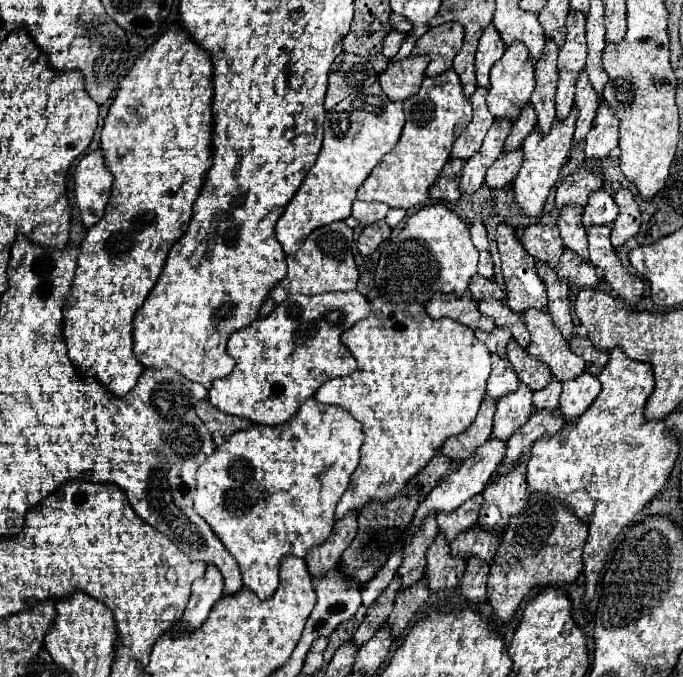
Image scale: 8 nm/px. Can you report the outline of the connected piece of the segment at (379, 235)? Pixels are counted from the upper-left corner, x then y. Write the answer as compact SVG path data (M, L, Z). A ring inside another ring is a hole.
M378 221L378 223L372 223L368 225L360 237L358 237L358 251L362 255L370 255L376 251L376 247L390 235L390 227L386 221Z

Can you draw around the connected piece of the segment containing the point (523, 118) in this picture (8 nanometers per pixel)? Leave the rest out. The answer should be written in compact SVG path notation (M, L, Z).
M526 103L526 107L524 107L522 113L520 113L520 117L518 117L518 119L514 121L514 125L512 125L512 131L510 131L508 139L506 139L504 149L506 149L506 151L518 149L518 147L522 145L522 141L526 139L526 135L528 135L534 127L536 127L536 111L534 111L532 103Z

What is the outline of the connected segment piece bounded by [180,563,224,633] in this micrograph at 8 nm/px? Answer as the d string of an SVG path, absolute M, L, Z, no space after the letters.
M208 565L206 567L206 573L194 581L192 585L192 595L190 595L190 603L180 619L180 625L182 625L182 633L188 633L188 631L194 631L198 629L204 619L208 617L212 605L222 597L222 587L224 587L224 579L222 579L222 573L218 571L216 565Z

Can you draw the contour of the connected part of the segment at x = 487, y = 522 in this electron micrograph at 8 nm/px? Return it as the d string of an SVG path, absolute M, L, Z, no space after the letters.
M518 463L504 475L492 477L482 491L484 505L480 509L480 523L486 529L502 533L510 515L518 515L526 503L526 465Z

